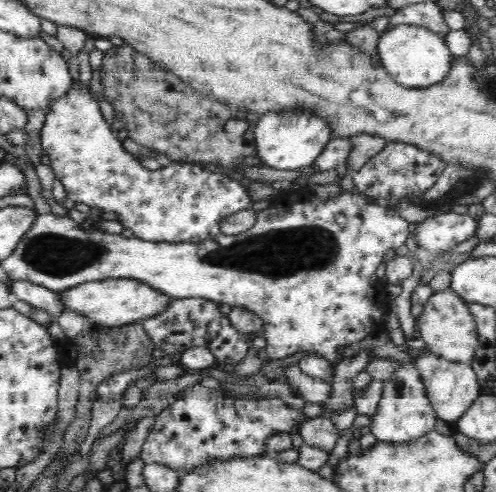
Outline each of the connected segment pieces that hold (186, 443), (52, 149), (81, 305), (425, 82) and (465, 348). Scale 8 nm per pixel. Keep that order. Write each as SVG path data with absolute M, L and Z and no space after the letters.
M200 384L185 388L182 396L170 404L155 417L156 424L142 448L142 460L147 467L172 468L180 473L196 471L203 467L210 467L213 463L226 463L232 458L258 458L264 454L266 440L280 433L289 433L296 424L302 424L310 418L306 417L300 409L294 409L285 405L278 397L273 399L246 400L226 398L220 390L210 389Z
M79 81L72 84L66 96L52 102L45 113L45 123L41 130L41 147L50 159L55 178L64 185L67 198L74 203L84 203L104 212L114 212L124 229L132 230L135 237L142 240L166 241L168 243L190 241L200 242L220 234L220 224L227 215L249 209L252 206L251 190L230 180L228 175L214 173L196 163L173 161L157 170L145 169L140 159L128 153L110 125L104 120L94 93L83 89Z
M133 278L106 279L94 283L84 283L58 293L63 302L63 312L77 312L84 315L88 321L104 327L121 326L151 319L152 316L160 316L172 304L169 295Z
M401 24L390 26L381 33L376 60L400 86L426 88L438 84L450 74L455 57L451 55L447 41L435 32L420 25Z
M450 289L434 291L416 319L415 329L417 337L425 342L425 348L428 349L428 352L422 350L422 354L438 355L453 363L472 362L474 351L479 346L479 330L466 301Z

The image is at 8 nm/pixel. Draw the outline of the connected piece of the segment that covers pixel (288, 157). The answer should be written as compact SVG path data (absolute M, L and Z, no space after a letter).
M284 109L283 111L266 112L259 117L255 128L257 157L262 165L276 170L298 170L302 166L313 164L332 140L332 124L324 115L318 115L312 109Z

